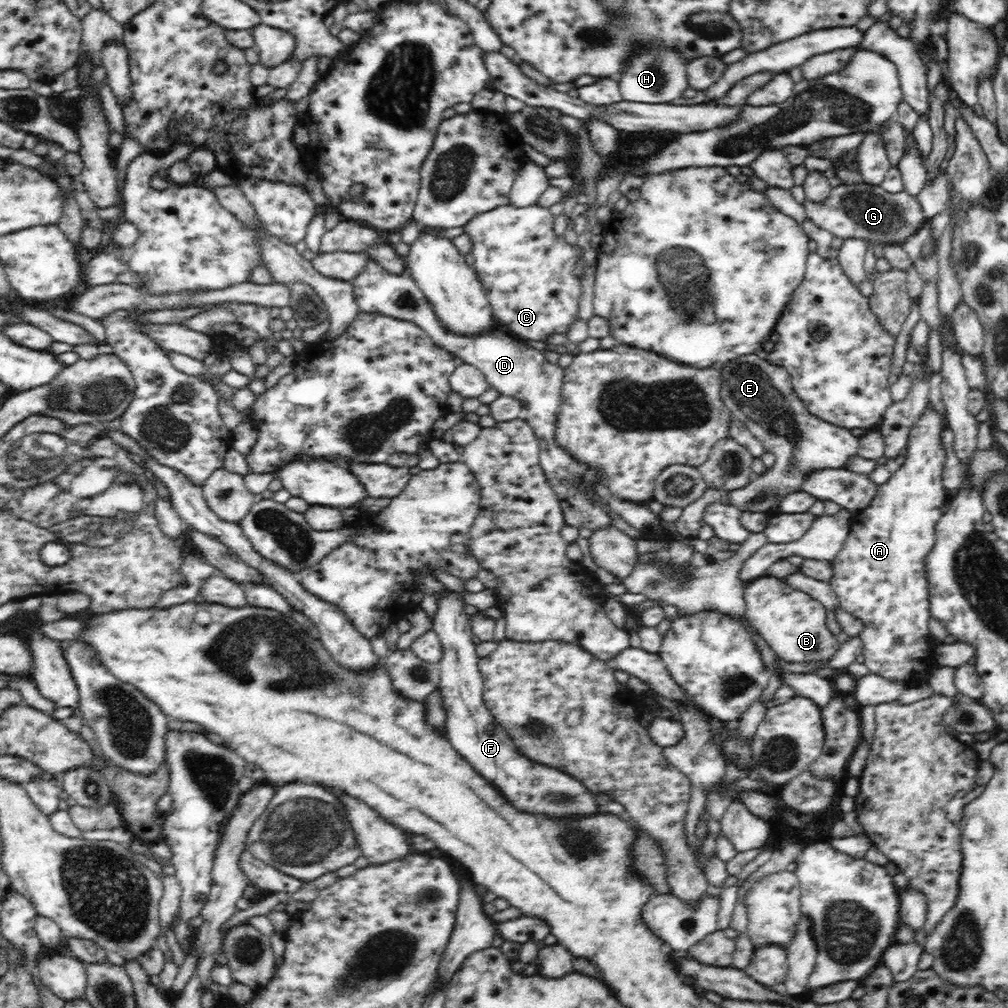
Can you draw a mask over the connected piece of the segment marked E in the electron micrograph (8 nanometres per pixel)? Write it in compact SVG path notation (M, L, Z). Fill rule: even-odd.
M754 354L730 360L722 366L722 402L747 426L747 429L775 455L774 466L766 475L750 481L745 488L728 493L730 506L740 513L770 510L787 494L801 491L804 480L812 472L825 468L842 468L857 455L860 432L834 426L809 413L794 392L790 374Z

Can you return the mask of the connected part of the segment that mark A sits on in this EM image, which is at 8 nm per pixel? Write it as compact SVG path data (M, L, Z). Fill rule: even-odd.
M928 404L922 416L912 424L905 462L890 479L881 486L870 506L861 509L853 516L849 541L843 544L841 552L831 563L833 575L828 581L838 597L840 607L864 622L864 630L859 634L863 643L862 654L868 673L886 677L886 680L903 682L907 686L921 686L922 676L934 669L936 652L934 639L927 626L930 622L930 593L926 577L925 561L936 544L936 523L943 516L940 508L946 502L946 490L943 483L945 468L945 448L941 441L942 431L947 422L944 415L936 413Z

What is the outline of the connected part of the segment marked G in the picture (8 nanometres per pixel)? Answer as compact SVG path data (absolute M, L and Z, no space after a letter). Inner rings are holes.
M844 184L834 187L830 196L822 202L815 203L808 199L803 202L807 218L824 230L831 232L834 237L862 238L873 244L885 245L902 244L909 236L916 234L927 224L919 201L910 196L905 190L899 193L888 193L880 185Z

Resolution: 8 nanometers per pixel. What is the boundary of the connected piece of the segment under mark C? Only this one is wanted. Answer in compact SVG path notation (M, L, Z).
M511 204L498 206L488 212L480 212L468 224L464 232L472 239L474 270L484 288L487 299L493 308L496 323L519 340L543 340L550 334L562 334L578 317L581 280L574 275L576 268L576 249L564 237L556 237L553 229L554 216L549 208L538 204L516 208Z

